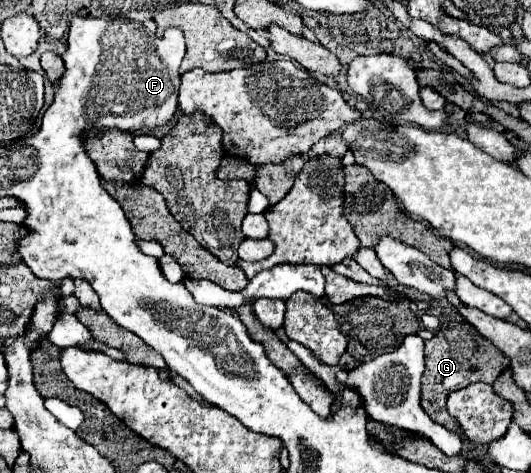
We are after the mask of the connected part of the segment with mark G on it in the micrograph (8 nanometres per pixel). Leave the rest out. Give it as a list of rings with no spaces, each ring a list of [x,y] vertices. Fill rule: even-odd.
[[[443,317],[443,323],[435,331],[433,339],[425,341],[425,373],[421,379],[421,407],[427,411],[427,415],[447,427],[449,431],[459,431],[457,419],[453,419],[445,407],[445,399],[451,391],[457,391],[461,387],[467,387],[475,381],[483,383],[493,383],[505,367],[509,367],[507,355],[499,353],[499,349],[493,347],[489,339],[479,335],[479,331],[459,319],[459,317]]]

